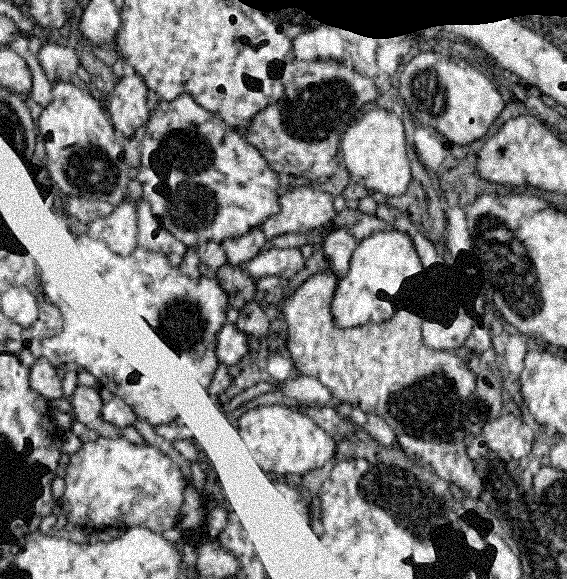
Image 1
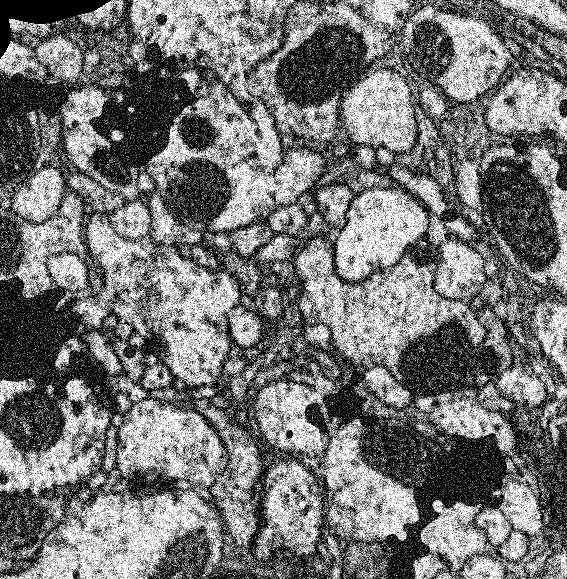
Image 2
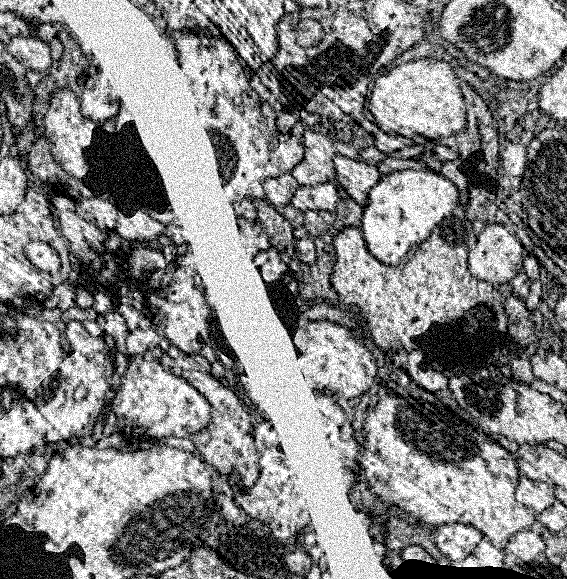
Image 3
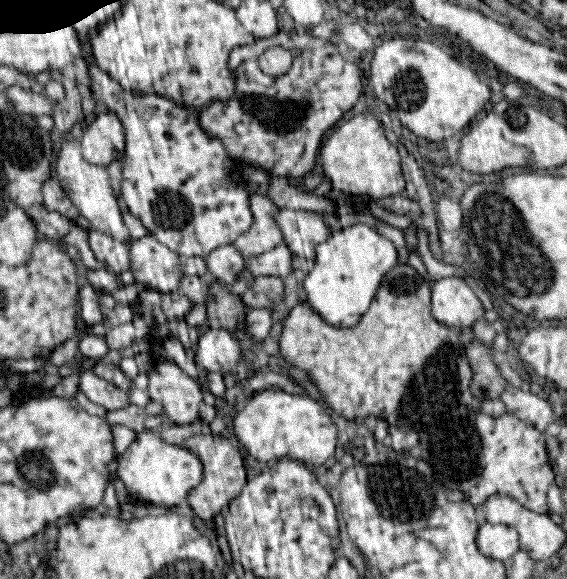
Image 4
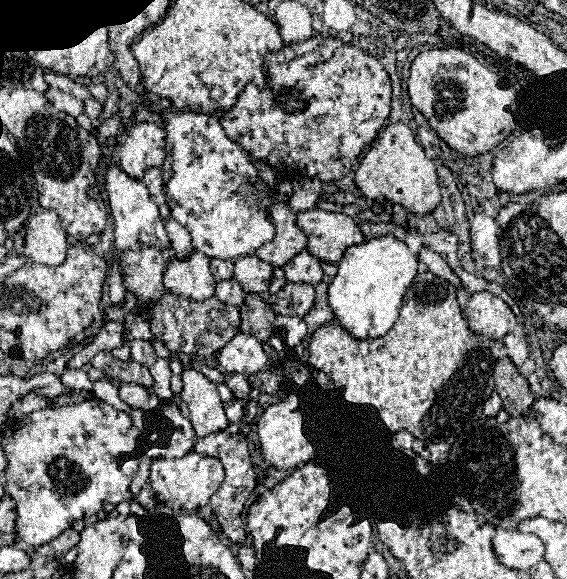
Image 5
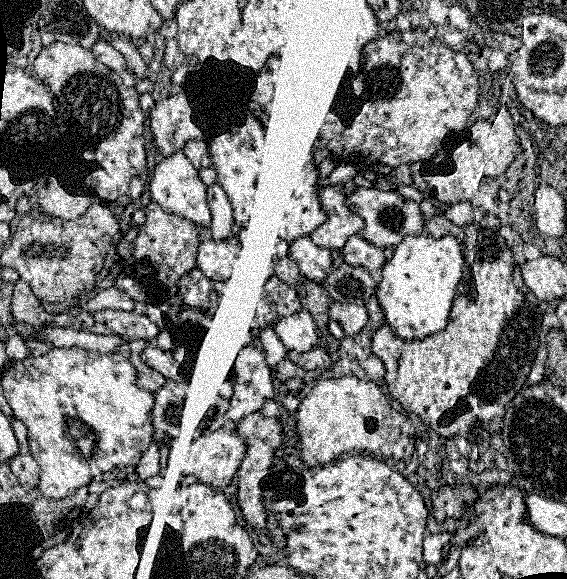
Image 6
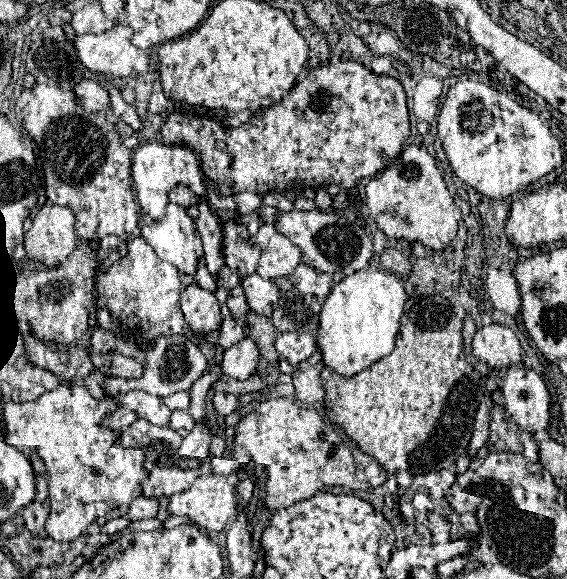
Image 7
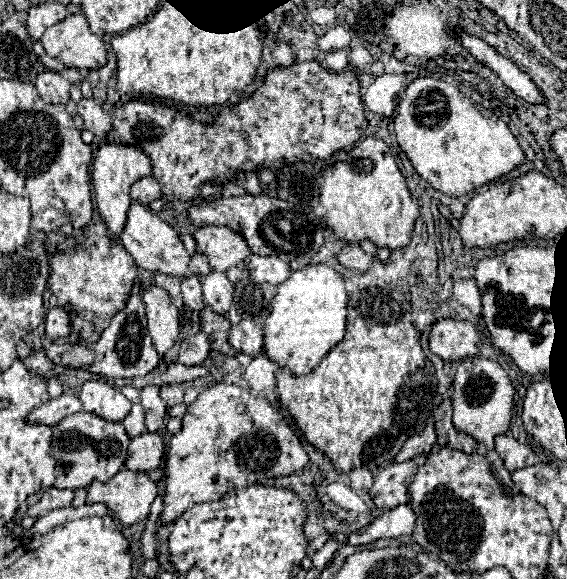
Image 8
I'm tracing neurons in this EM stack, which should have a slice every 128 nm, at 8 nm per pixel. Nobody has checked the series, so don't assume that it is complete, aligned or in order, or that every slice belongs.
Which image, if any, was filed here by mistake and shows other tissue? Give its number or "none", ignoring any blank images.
none

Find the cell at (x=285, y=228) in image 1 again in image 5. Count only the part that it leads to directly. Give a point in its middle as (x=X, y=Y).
(x=291, y=240)

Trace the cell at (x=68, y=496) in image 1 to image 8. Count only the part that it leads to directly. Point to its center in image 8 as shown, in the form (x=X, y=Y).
(x=130, y=495)

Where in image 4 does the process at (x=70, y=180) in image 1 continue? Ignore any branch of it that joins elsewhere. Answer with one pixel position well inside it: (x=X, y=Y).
(x=88, y=186)

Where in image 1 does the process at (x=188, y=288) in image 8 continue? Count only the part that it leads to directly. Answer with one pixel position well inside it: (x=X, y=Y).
(x=191, y=263)

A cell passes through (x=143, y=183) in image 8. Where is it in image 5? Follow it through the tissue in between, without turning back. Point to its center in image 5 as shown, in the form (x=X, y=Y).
(x=153, y=180)

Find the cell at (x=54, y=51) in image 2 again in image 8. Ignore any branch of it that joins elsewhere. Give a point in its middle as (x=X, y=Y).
(x=52, y=88)

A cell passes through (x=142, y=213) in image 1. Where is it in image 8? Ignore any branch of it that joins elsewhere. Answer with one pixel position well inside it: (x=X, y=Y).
(x=163, y=320)

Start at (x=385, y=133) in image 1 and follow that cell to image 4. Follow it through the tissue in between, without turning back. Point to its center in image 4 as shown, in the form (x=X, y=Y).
(x=358, y=159)

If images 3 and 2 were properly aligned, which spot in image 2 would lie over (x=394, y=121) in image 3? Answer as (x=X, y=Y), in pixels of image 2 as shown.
(x=368, y=139)

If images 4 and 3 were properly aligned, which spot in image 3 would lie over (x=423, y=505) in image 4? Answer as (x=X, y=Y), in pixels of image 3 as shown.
(x=454, y=452)

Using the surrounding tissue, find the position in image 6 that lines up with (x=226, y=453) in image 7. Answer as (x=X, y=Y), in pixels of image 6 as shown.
(x=273, y=424)

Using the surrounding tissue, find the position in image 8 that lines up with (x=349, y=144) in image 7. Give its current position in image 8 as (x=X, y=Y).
(x=305, y=134)

